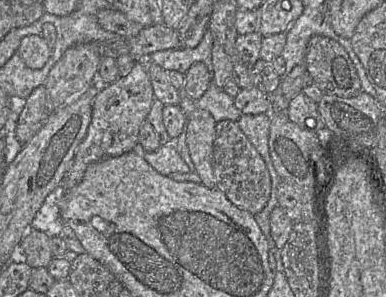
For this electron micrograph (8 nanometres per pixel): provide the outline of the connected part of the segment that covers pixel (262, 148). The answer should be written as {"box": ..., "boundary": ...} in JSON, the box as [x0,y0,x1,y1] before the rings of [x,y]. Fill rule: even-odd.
{"box":[237,113,280,190],"boundary":[[[269,113],[243,114],[237,123],[263,158],[271,177],[271,190],[277,190],[280,178],[273,166],[268,146],[270,121],[271,116]]]}

